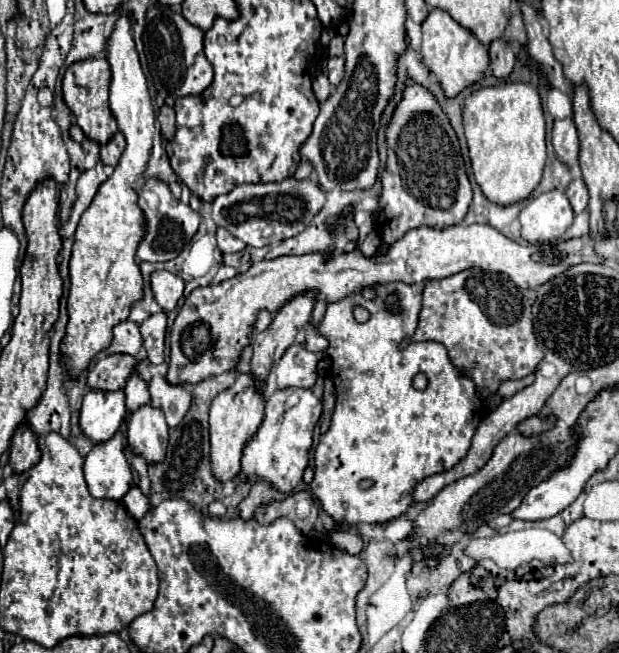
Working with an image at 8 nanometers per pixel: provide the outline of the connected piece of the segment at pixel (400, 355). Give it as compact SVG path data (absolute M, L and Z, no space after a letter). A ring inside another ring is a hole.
M392 282L376 286L376 298L364 300L362 294L342 298L334 304L328 304L326 316L320 324L320 334L328 338L330 346L326 354L332 358L334 370L334 388L336 388L336 408L332 414L332 424L326 434L320 436L320 442L314 452L314 478L310 482L312 494L320 500L322 508L334 520L346 520L346 524L356 526L362 522L380 524L390 522L412 506L412 492L420 480L426 476L446 472L470 448L474 428L484 416L482 402L476 396L474 382L462 376L450 362L448 352L442 344L436 342L410 342L400 350L400 342L412 338L418 326L418 312L422 308L422 284L402 284ZM396 294L398 308L386 306L386 298ZM354 306L364 306L370 312L370 320L358 324L352 316ZM424 372L428 378L426 390L416 390L412 378ZM370 480L370 488L362 488L360 482Z

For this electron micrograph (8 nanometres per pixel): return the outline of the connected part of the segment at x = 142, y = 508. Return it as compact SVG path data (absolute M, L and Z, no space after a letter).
M132 486L128 490L128 494L122 498L122 504L126 506L128 514L134 518L134 520L142 520L142 516L150 510L150 500L140 492L138 486Z

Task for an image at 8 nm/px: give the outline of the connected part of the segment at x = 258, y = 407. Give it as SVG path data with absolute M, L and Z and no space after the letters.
M240 374L228 390L220 392L214 398L210 406L210 442L212 442L210 460L212 460L212 472L220 482L226 482L238 476L242 448L262 424L262 416L264 416L262 392L258 390L250 374Z

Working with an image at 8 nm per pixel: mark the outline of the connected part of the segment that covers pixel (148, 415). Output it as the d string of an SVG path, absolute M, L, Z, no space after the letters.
M146 404L132 412L126 436L132 454L146 458L148 464L156 464L166 458L168 424L158 408L150 408L150 404Z

